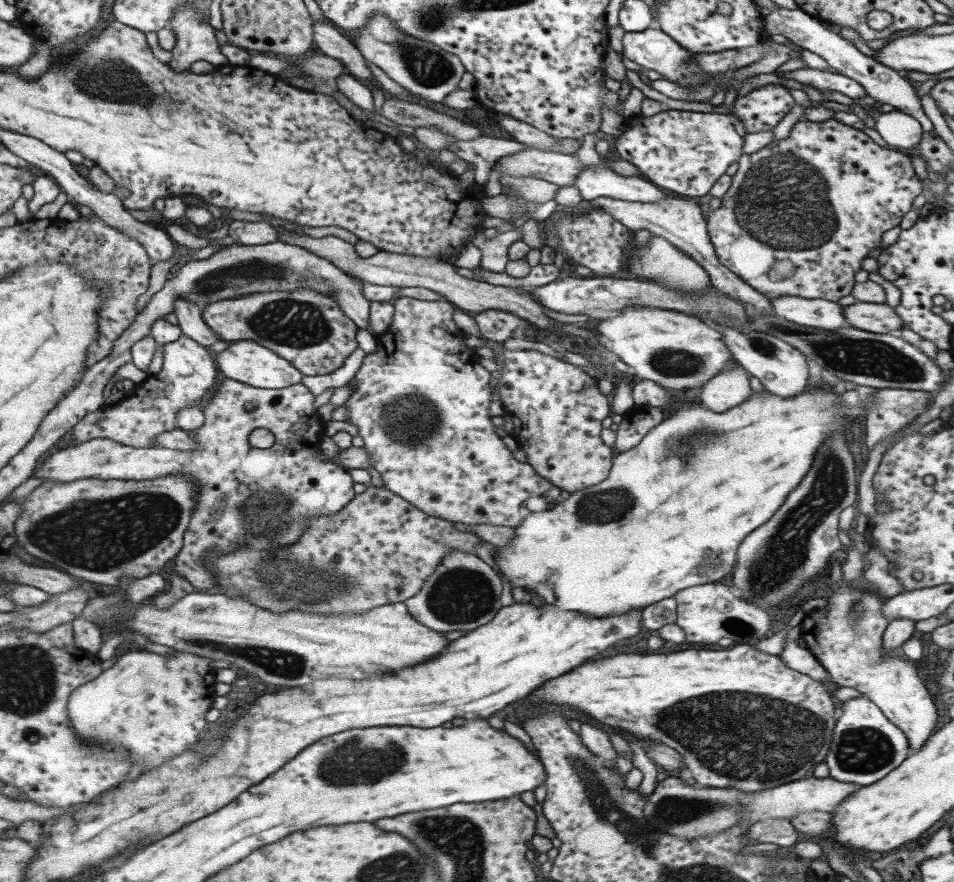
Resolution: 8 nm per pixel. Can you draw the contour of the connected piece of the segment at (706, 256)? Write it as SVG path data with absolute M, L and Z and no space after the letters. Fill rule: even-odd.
M598 197L589 201L589 203L593 208L603 209L605 212L612 214L613 218L616 218L623 226L630 228L632 231L645 229L651 234L656 234L667 240L667 242L670 242L677 250L680 250L683 254L693 259L705 271L707 277L709 277L710 286L716 292L723 293L732 299L746 304L757 313L773 313L769 299L765 298L760 292L753 290L753 288L745 284L739 277L735 276L733 272L730 272L719 264L714 253L713 245L710 243L706 231L706 222L703 219L703 215L701 215L698 201L699 198L684 200L665 198L655 203L643 203Z

